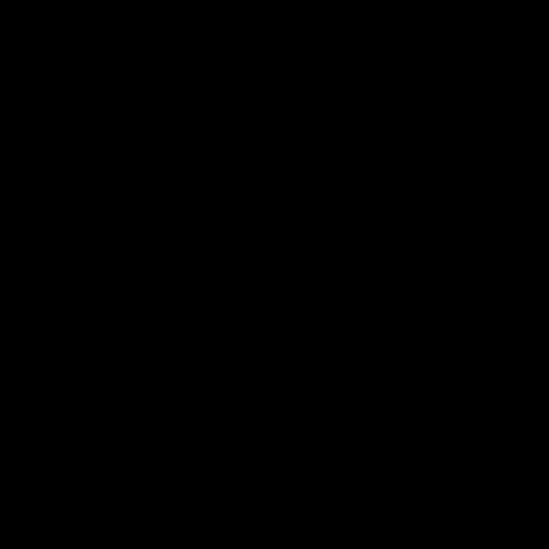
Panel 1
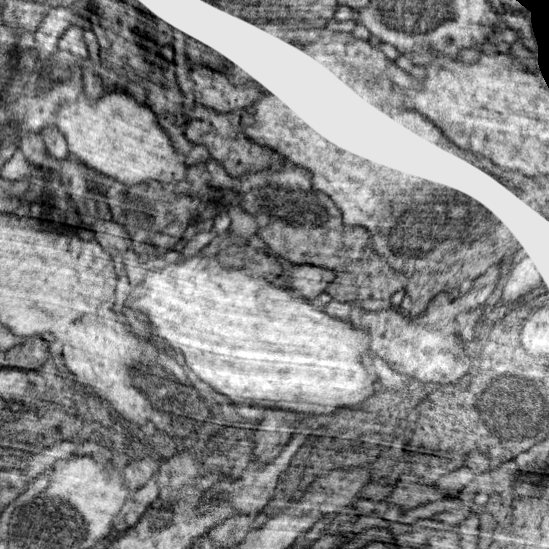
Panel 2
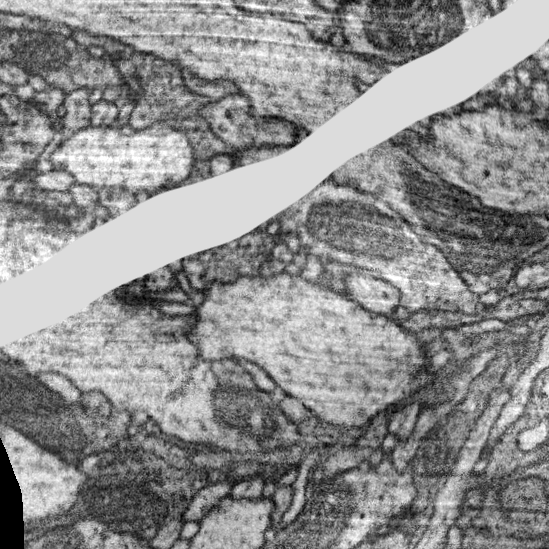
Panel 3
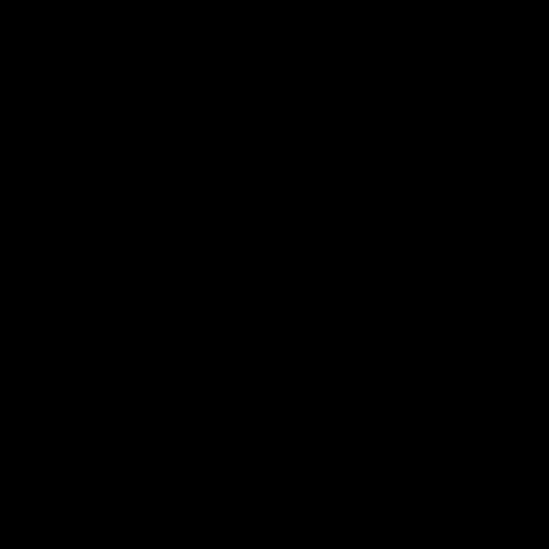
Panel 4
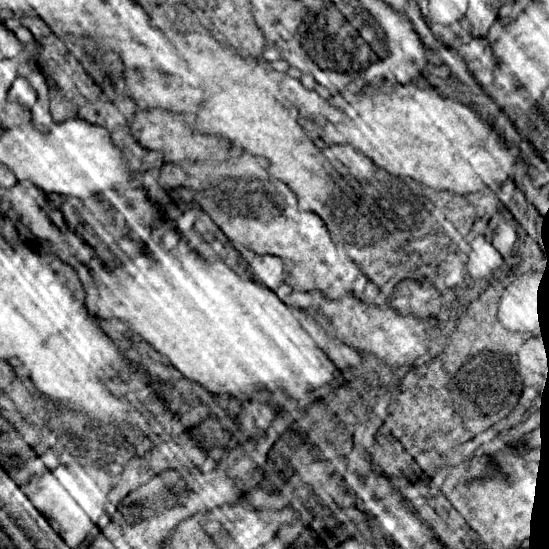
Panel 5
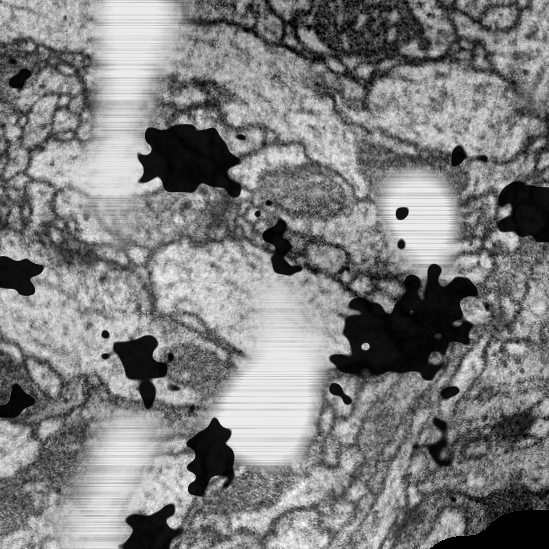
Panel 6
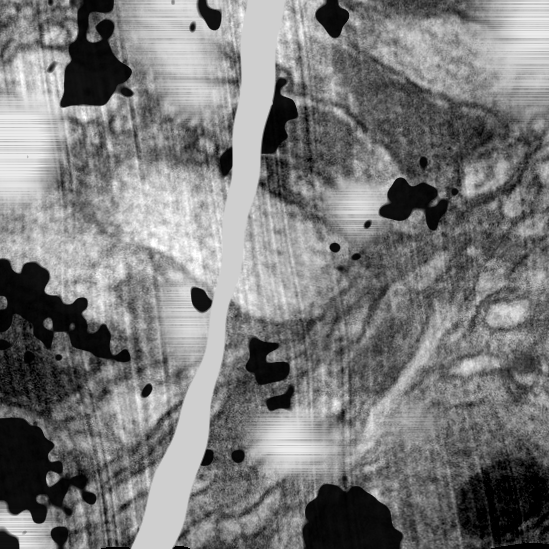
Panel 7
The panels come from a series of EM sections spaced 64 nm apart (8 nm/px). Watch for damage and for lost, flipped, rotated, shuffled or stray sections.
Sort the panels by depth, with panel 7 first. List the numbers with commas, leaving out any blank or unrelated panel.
7, 3, 6, 5, 2

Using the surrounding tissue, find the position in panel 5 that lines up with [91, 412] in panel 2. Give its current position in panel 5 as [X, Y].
[66, 426]

